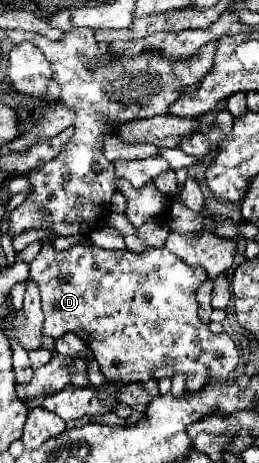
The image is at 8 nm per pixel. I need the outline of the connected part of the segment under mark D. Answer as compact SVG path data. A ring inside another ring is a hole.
M45 243L43 245L43 249L39 251L39 255L31 261L31 271L29 271L29 277L37 283L37 287L39 287L39 293L41 293L41 305L43 305L43 315L45 315L45 323L43 323L43 333L45 335L51 335L51 337L61 337L63 333L75 333L77 337L81 337L87 345L89 345L89 349L93 351L93 355L95 355L95 359L97 359L97 363L99 363L99 367L101 367L101 371L103 371L103 375L111 381L111 385L107 387L107 389L95 389L95 387L91 387L91 385L87 385L87 387L67 387L67 389L61 389L59 393L55 393L55 395L51 395L51 397L47 397L45 401L43 401L43 407L47 409L47 411L51 411L51 413L57 413L63 421L75 421L75 419L79 419L79 417L83 417L83 415L101 415L101 413L107 413L107 403L115 403L115 393L111 393L117 385L127 385L127 383L131 383L131 381L149 381L149 379L155 379L155 381L159 381L159 379L163 379L163 377L173 377L173 375L177 375L177 373L185 373L187 375L187 389L201 389L203 385L205 385L205 381L209 381L209 379L229 379L229 377L233 377L233 373L235 373L235 369L237 369L237 361L239 361L239 351L237 351L237 347L235 347L235 343L233 343L233 339L227 335L227 333L219 333L219 335L215 335L215 333L211 333L209 331L209 327L207 327L207 323L203 323L199 317L197 317L197 299L195 299L195 293L197 293L197 289L199 289L199 285L207 279L207 273L205 273L205 269L203 267L191 267L191 265L187 265L181 257L177 257L175 253L171 253L167 247L161 247L161 249L147 249L147 251L143 251L143 253L131 253L131 251L107 251L107 249L99 249L99 247L89 247L89 245L83 245L83 243L79 243L79 245L75 245L75 247L71 247L69 251L55 251L49 243Z

